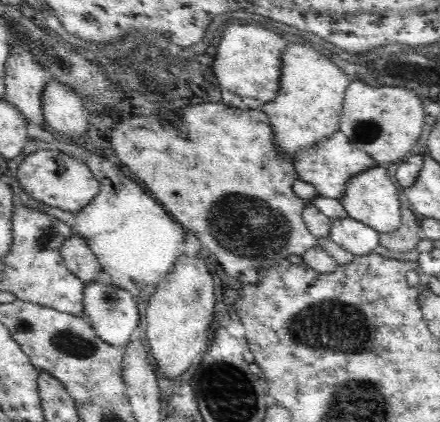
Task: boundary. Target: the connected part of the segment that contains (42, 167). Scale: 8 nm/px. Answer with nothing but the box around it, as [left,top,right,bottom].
[18,147,100,211]

